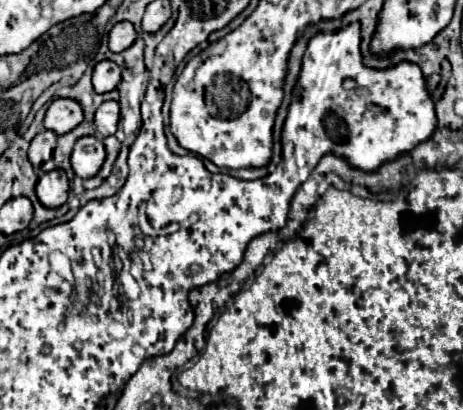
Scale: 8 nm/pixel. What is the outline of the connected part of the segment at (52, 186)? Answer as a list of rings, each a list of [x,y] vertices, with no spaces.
[[[62,170],[46,172],[36,186],[38,200],[46,208],[60,208],[68,198],[68,178]]]

